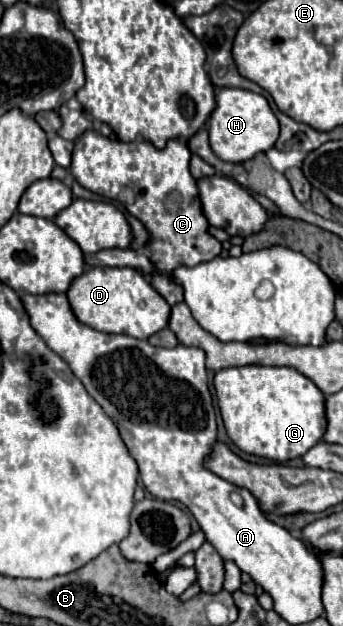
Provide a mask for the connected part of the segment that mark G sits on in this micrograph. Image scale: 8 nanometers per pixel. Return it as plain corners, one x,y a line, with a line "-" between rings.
229,367
215,373
213,385
227,435
245,453
283,463
303,457
325,435
325,395
291,367

